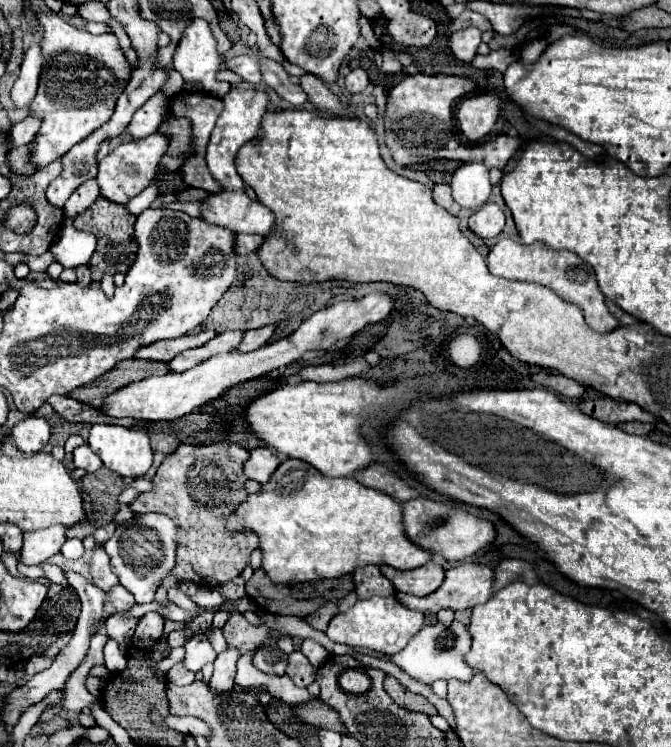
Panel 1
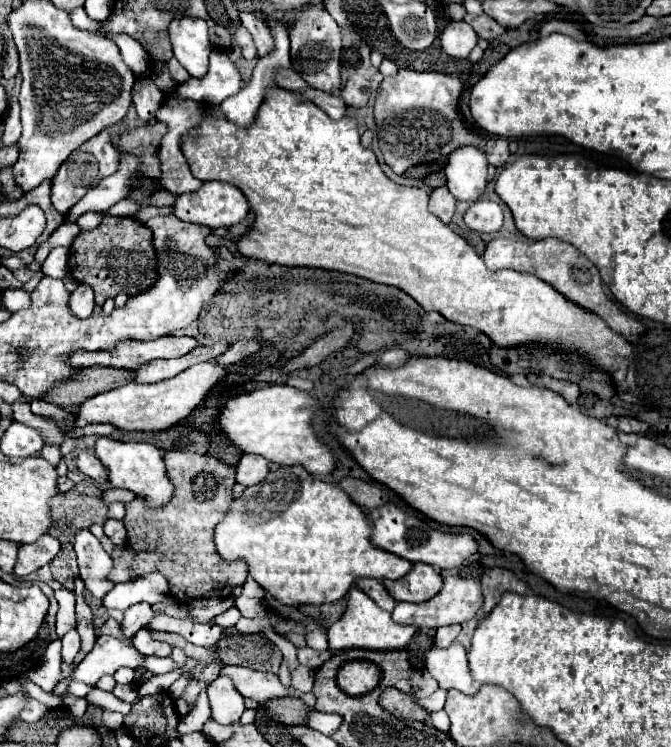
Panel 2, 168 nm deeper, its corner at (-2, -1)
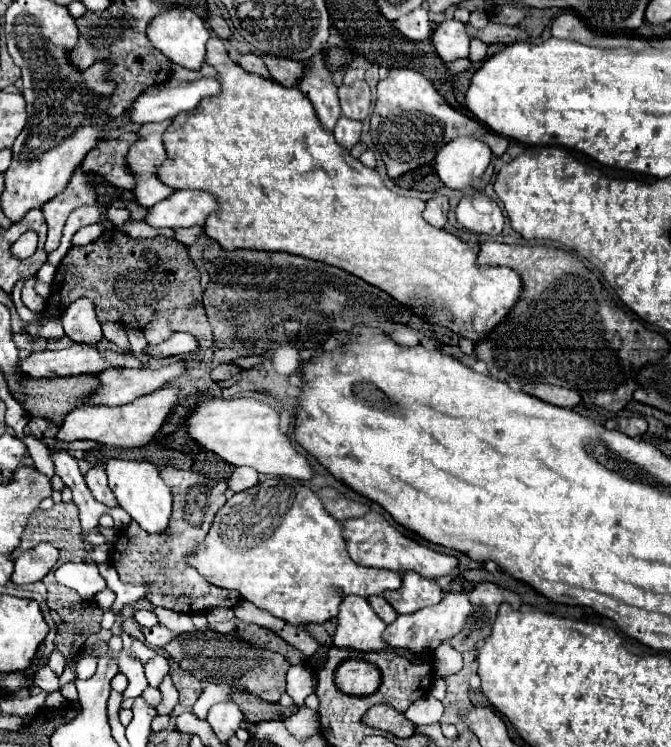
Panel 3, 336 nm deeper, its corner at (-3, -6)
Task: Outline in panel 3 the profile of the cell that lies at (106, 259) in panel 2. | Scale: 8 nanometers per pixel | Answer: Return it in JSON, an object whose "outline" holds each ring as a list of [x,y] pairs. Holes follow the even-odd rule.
{"outline":[[[109,229],[109,231],[103,231],[103,235],[97,241],[83,247],[73,247],[63,257],[51,285],[51,295],[47,297],[45,317],[61,317],[61,309],[67,309],[79,297],[87,297],[95,305],[99,323],[115,321],[123,327],[143,331],[159,315],[169,319],[169,325],[173,331],[189,331],[199,339],[201,347],[211,347],[213,333],[211,333],[205,309],[201,305],[201,293],[203,289],[199,285],[199,271],[195,269],[187,253],[187,247],[183,243],[175,239],[171,241],[161,235],[153,239],[129,239],[121,231]]]}

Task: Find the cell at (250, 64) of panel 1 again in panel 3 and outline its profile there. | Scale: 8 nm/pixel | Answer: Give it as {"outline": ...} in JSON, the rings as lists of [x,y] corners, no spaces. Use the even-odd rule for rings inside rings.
{"outline":[[[213,77],[199,81],[177,81],[167,79],[159,87],[151,87],[133,101],[129,109],[129,121],[137,125],[159,123],[173,119],[181,111],[191,111],[203,97],[219,93],[219,83]]]}

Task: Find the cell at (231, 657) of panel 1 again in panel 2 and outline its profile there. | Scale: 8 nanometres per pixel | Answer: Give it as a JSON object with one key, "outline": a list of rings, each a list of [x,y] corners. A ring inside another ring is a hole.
{"outline":[[[218,676],[208,686],[208,698],[212,708],[212,718],[218,724],[234,724],[240,720],[242,712],[246,710],[244,698],[234,688],[232,680],[228,676]]]}

